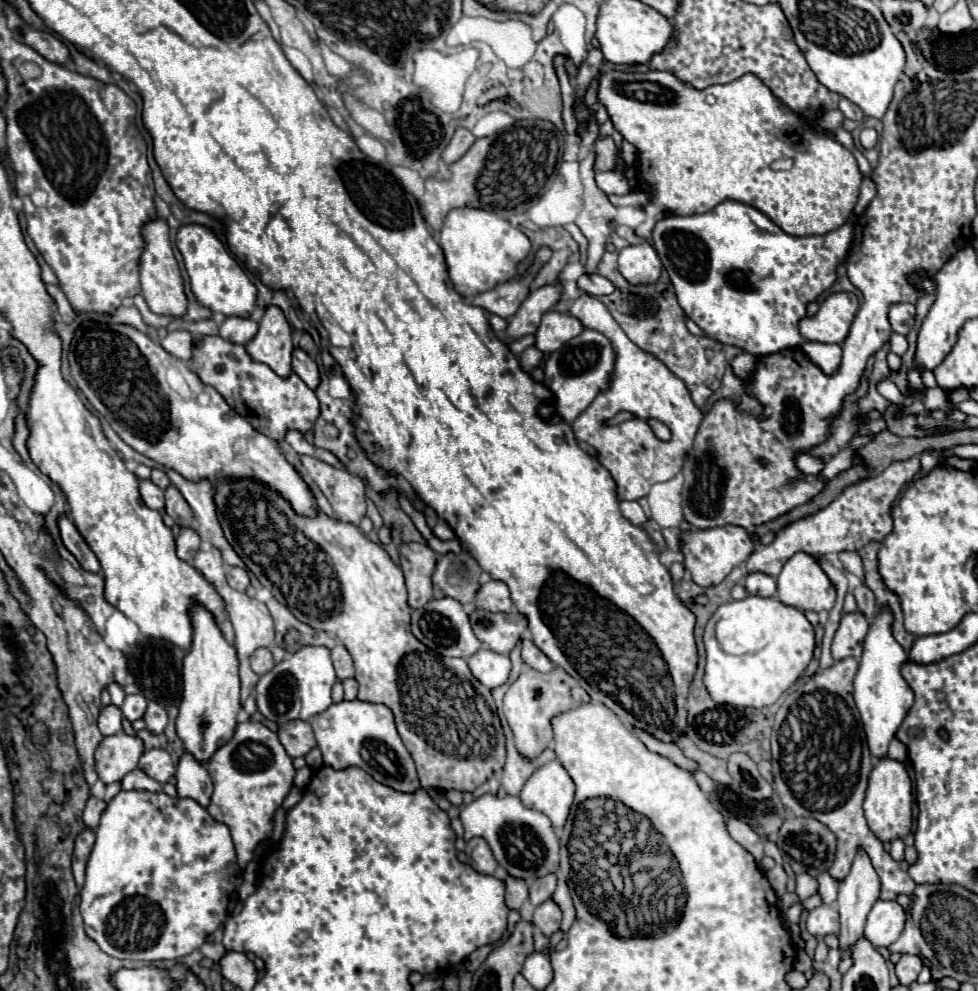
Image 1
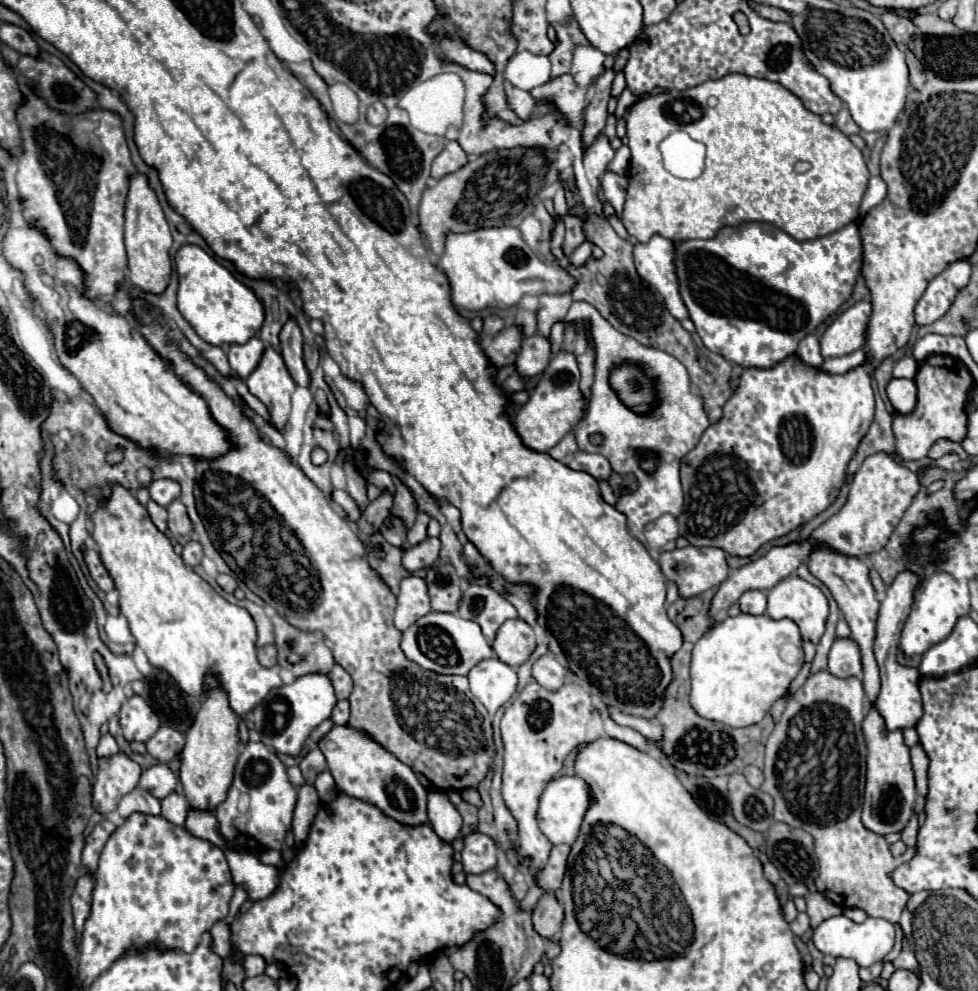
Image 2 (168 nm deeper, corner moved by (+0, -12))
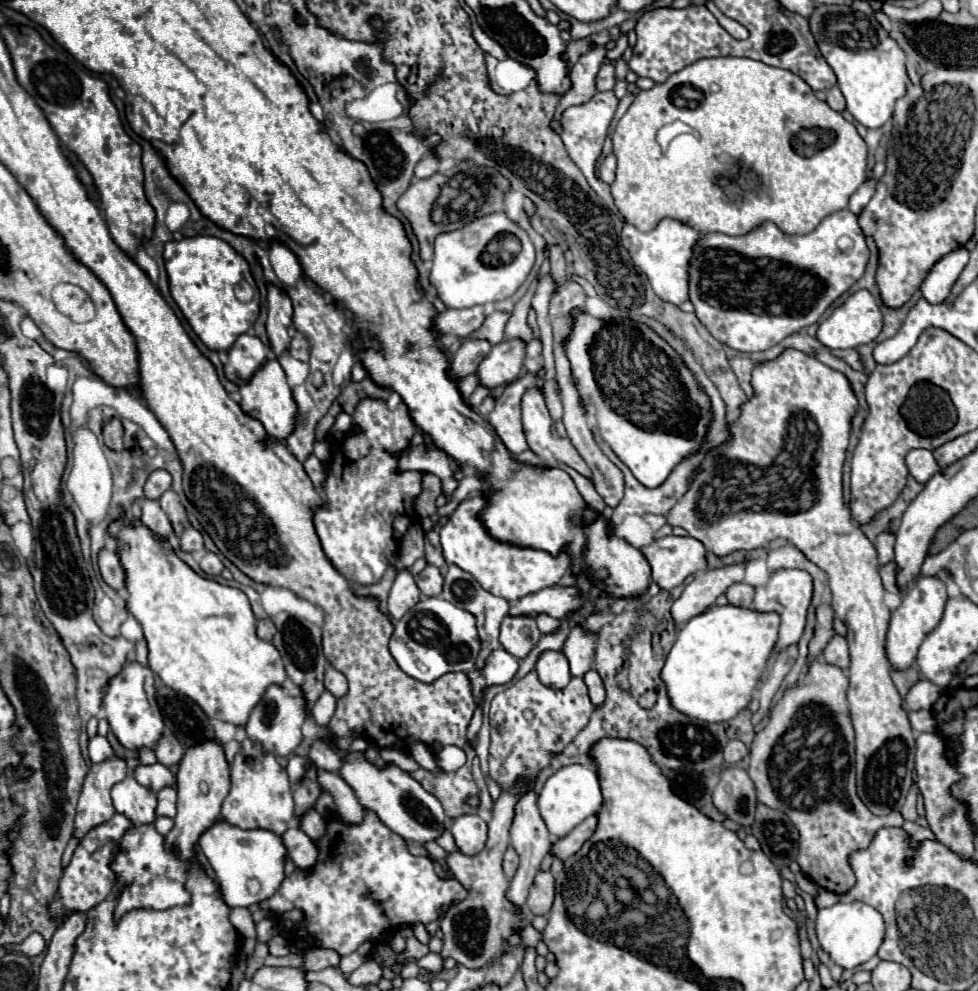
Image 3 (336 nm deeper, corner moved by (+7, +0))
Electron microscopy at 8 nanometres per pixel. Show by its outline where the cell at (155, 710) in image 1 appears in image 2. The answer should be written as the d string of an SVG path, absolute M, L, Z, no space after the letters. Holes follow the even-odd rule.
M161 725L145 745L151 757L159 759L161 763L167 763L171 757L175 757L183 749L183 735L171 727Z

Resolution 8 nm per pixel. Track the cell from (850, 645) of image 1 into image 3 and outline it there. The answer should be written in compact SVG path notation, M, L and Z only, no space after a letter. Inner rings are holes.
M840 635L832 637L832 641L830 641L830 643L826 645L826 649L824 649L824 659L826 659L826 663L836 665L836 667L840 667L840 669L846 671L846 669L848 669L848 663L850 663L846 639L840 637Z

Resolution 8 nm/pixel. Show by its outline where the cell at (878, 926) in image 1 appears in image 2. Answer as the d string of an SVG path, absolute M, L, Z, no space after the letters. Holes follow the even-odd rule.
M837 915L837 917L825 919L819 927L815 927L813 943L825 955L851 957L851 959L857 961L859 967L869 967L869 965L881 961L893 949L895 927L893 927L893 923L883 921L883 919L875 919L875 917L869 917L863 923L853 923L851 919L847 919L843 915Z

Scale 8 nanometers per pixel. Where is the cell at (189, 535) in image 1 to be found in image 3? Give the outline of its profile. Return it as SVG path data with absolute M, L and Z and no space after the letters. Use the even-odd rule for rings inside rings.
M188 527L188 529L182 533L182 537L180 537L180 547L182 547L182 551L188 551L188 553L202 551L202 549L204 549L202 533L196 531L194 527Z

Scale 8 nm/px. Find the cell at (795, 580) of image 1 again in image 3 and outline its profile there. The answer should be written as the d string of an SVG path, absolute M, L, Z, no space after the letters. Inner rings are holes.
M780 569L780 571L770 575L766 585L756 589L752 607L756 611L762 611L762 613L774 611L782 619L780 621L780 635L778 635L778 641L774 645L774 653L786 649L788 645L798 643L798 639L802 637L804 625L806 625L806 613L808 613L810 601L812 601L812 577L802 569Z

